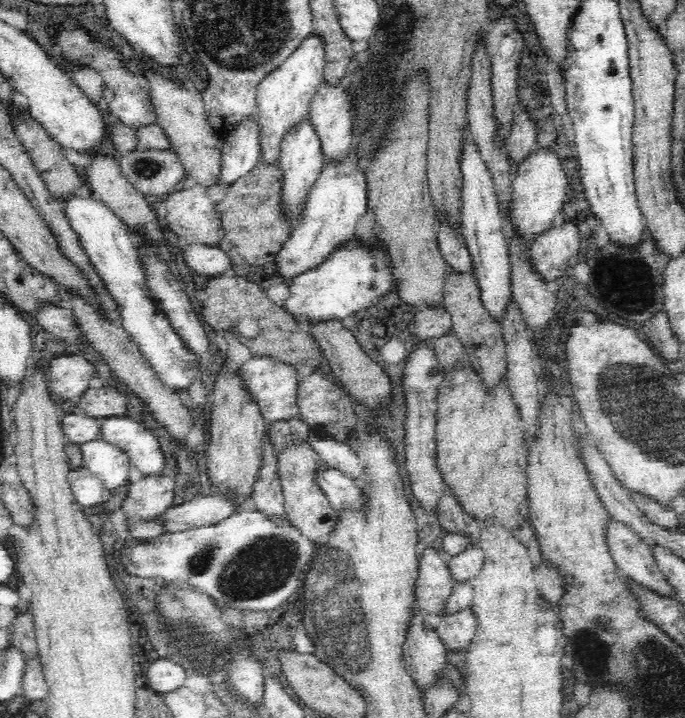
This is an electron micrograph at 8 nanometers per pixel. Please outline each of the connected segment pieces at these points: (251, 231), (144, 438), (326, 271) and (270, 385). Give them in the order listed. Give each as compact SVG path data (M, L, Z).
M260 160L252 172L241 176L228 186L226 196L217 204L216 210L220 213L222 226L226 231L226 236L222 238L218 247L232 259L233 269L228 273L238 274L257 282L274 275L278 252L284 248L293 228L299 223L299 218L292 217L290 219L288 213L284 211L283 195L285 190L283 190L282 184L284 184L284 171L282 171L280 164L276 161L266 163L266 161Z
M130 418L102 421L101 438L122 449L144 476L162 476L168 468L158 438Z
M375 235L368 244L352 236L336 245L317 265L290 277L288 282L291 294L282 305L294 318L306 317L308 321L352 316L370 306L396 285L397 278L392 264L384 239Z
M252 355L244 364L242 364L242 377L248 383L250 393L258 399L260 411L266 422L271 423L273 420L289 419L290 417L298 417L300 407L298 407L298 382L301 375L298 367L282 361L274 355Z

